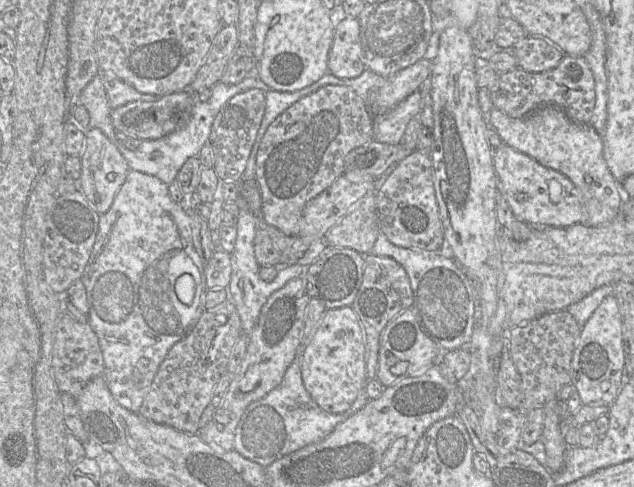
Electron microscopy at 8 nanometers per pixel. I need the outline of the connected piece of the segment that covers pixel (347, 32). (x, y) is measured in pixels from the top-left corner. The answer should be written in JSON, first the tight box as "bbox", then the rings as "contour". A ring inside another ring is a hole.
{"bbox":[328,17,365,79],"contour":[[[345,17],[334,29],[328,72],[339,79],[350,79],[365,69],[358,18]]]}

